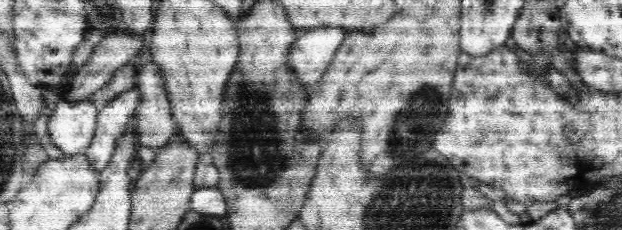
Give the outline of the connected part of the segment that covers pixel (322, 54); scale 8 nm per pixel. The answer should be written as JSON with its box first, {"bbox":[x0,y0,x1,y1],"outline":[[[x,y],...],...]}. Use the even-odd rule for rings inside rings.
{"bbox":[285,27,346,85],"outline":[[[328,27],[312,31],[298,29],[296,35],[298,35],[296,43],[292,43],[288,54],[285,55],[290,57],[290,61],[285,61],[285,67],[294,69],[300,83],[316,85],[316,81],[324,77],[324,71],[332,63],[332,55],[336,55],[346,33],[344,29]]]}

